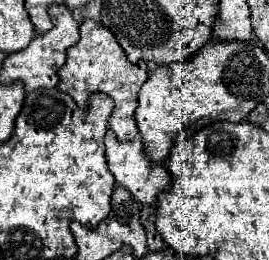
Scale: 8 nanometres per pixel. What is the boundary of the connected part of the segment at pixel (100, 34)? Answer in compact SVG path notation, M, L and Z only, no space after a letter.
M85 19L79 27L81 39L77 45L73 45L67 51L67 63L63 69L59 69L59 89L73 97L73 101L83 107L83 97L89 97L91 93L105 93L115 101L115 109L111 115L111 129L117 137L117 141L131 141L137 137L137 123L135 123L135 109L137 109L137 93L141 85L147 81L147 65L143 61L129 63L121 45L115 41L113 33L91 19Z

